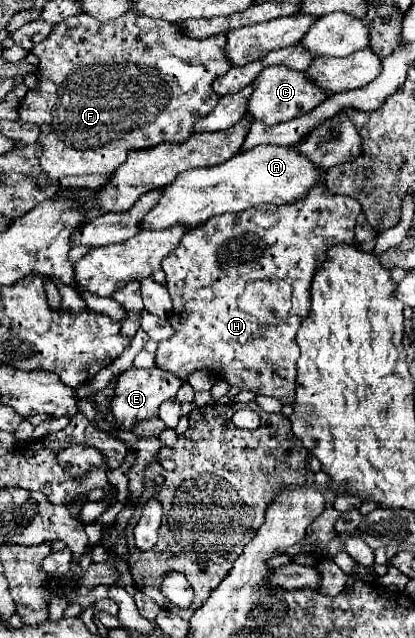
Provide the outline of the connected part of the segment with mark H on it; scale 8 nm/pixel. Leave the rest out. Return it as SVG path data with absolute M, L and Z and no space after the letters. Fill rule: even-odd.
M321 178L317 186L297 202L249 208L241 214L221 214L209 218L197 226L197 230L191 230L181 238L177 250L167 254L161 264L173 298L169 322L175 334L159 342L155 362L157 368L169 370L181 378L181 388L177 392L179 402L191 402L195 394L187 376L197 370L209 370L237 390L273 396L281 404L295 404L295 362L299 358L295 334L301 320L309 314L311 278L325 260L325 250L331 244L355 240L353 230L359 214L361 204L357 200L331 194Z

